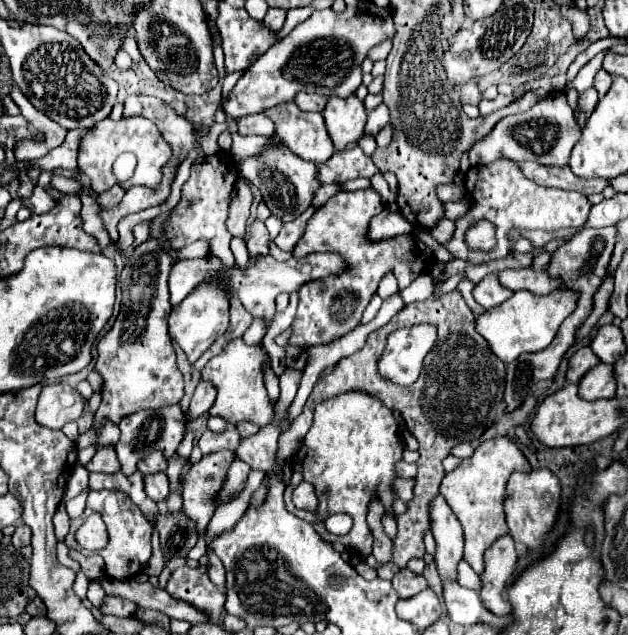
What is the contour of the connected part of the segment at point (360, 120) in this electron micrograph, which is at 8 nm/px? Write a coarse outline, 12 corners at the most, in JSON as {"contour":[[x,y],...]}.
{"contour":[[329,97],[323,111],[337,151],[363,137],[361,99]]}

